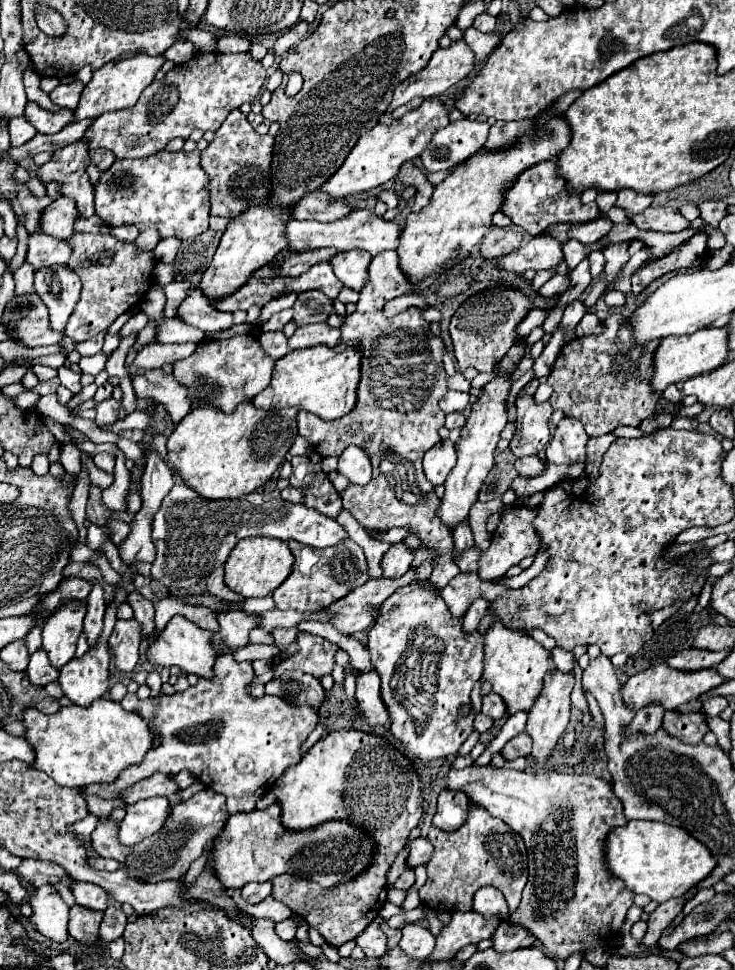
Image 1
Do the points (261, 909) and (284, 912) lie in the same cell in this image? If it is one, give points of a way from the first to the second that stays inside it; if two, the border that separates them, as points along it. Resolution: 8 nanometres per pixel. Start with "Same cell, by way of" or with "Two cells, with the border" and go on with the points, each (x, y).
Same cell, by way of (273, 907)

